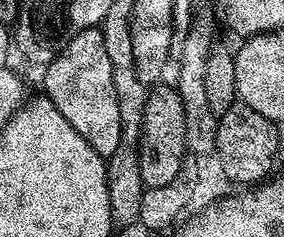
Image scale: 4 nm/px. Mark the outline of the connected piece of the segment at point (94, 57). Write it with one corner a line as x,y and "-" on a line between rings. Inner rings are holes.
98,27
83,28
81,34
71,39
65,50
61,50
59,57
52,64
46,65
44,72
47,72
43,76
46,99
51,100
53,106
61,110
61,114
65,114
65,122
69,122
69,126
73,126
73,130
77,130
77,134
81,134
81,138
85,138
85,142
89,142
89,146
93,146
99,156
106,158
113,155
121,139
121,117
114,89
113,66
102,31

